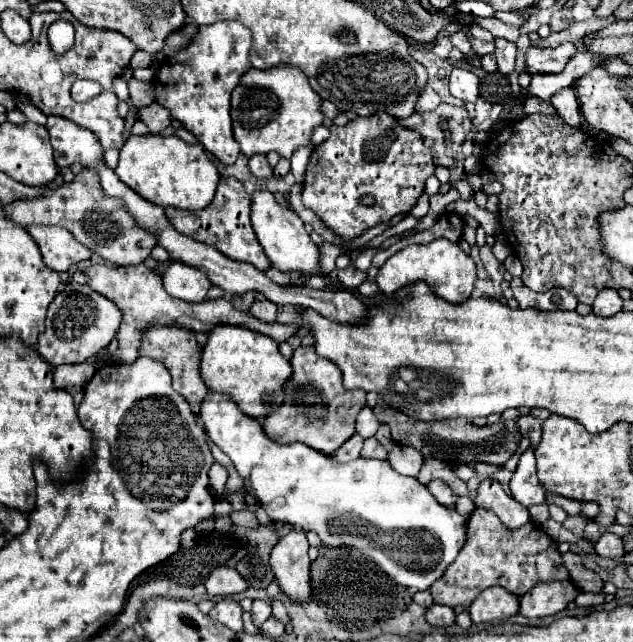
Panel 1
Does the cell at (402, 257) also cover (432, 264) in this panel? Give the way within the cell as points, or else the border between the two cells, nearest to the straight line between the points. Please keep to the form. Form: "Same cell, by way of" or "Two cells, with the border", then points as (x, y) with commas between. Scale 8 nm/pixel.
Same cell, by way of (421, 265)

